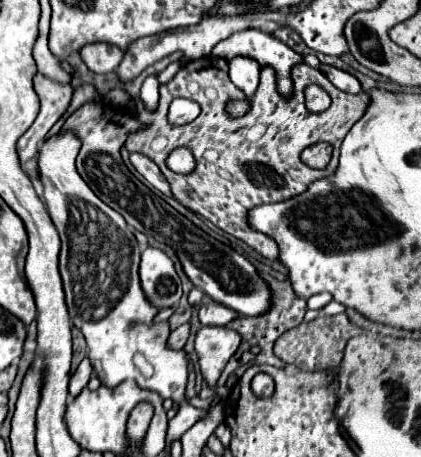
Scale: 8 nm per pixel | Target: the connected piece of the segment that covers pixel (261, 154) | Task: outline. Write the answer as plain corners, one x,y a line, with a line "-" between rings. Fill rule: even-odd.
207,56
199,60
191,60
181,70
175,74
175,78
167,84
159,86
159,106
155,108
155,114
145,114
145,106
141,100
135,102
133,116
147,124
147,130
135,132
127,138
125,148
129,152
143,152
147,158
151,158
167,182
171,184
173,196
193,210
195,214
205,216
211,220
215,226
225,230
227,234
243,240
247,246
250,246
264,258
276,260
279,249
276,242
269,236
257,232
247,224
247,210
259,204
269,204
269,202
281,202
287,198
293,198
301,192
307,190
307,186
313,180
331,176
337,168
339,162
339,146
343,136
349,132
349,128
363,116
367,108
367,94
345,94
339,92
319,70
299,64
299,94
295,94
291,100
283,100
275,92
275,74
271,68
261,70
261,80
259,88
253,94
251,102
251,112
243,118
229,118
225,114
225,102
231,98
243,98
243,90
233,86
227,74
227,62
223,58
-
309,84
319,84
325,92
331,96
331,106
329,110
321,114
311,114
305,108
305,88
-
173,98
189,98
199,102
201,114
185,126
171,126
167,122
167,108
-
253,126
265,126
265,132
259,140
249,138
249,132
-
313,142
327,142
333,146
333,158
323,170
313,170
301,162
301,152
305,146
311,146
-
177,146
187,146
197,162
197,168
193,174
179,176
167,170
165,166
165,156
-
205,150
215,150
219,158
215,162
205,162
203,152

